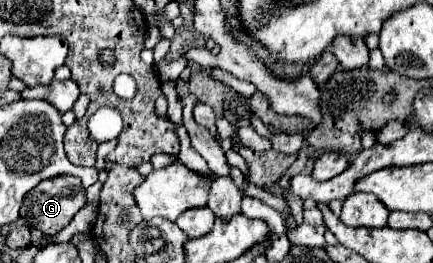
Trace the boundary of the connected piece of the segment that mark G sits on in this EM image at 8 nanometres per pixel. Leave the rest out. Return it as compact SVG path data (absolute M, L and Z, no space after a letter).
M56 176L56 178L42 180L30 194L26 194L26 202L22 204L20 216L26 218L30 226L34 226L34 228L42 230L44 234L52 236L52 234L60 232L84 204L86 204L86 192L84 192L82 184L78 182L78 178Z

